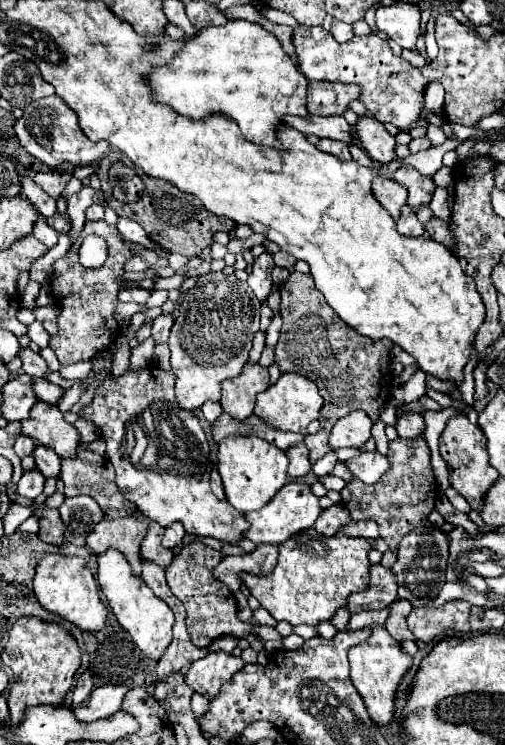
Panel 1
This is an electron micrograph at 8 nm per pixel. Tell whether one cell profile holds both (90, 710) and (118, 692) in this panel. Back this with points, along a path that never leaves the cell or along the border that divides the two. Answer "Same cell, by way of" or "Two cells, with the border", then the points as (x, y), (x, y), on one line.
Same cell, by way of (104, 707)

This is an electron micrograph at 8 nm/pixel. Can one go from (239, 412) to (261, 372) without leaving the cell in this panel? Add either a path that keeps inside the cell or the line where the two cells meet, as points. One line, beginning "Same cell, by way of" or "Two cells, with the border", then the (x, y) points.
Same cell, by way of (242, 388)

